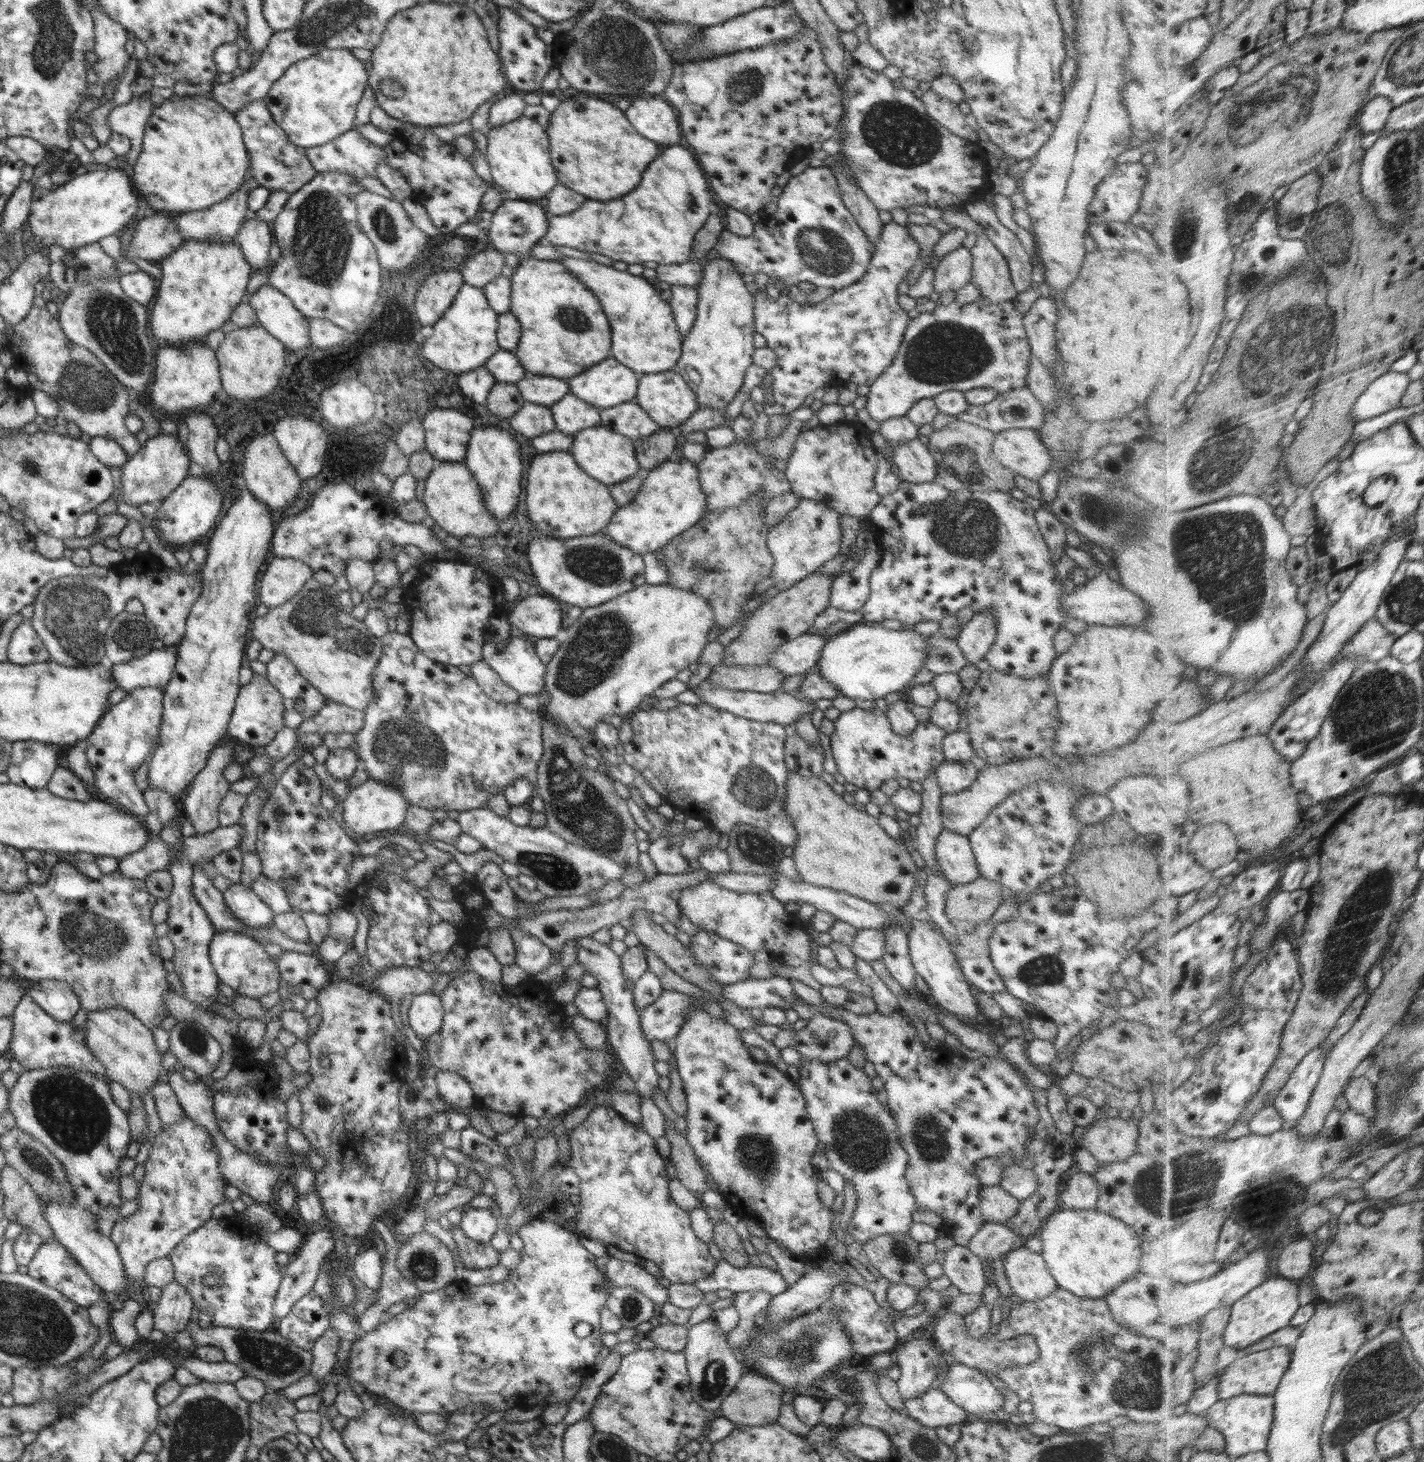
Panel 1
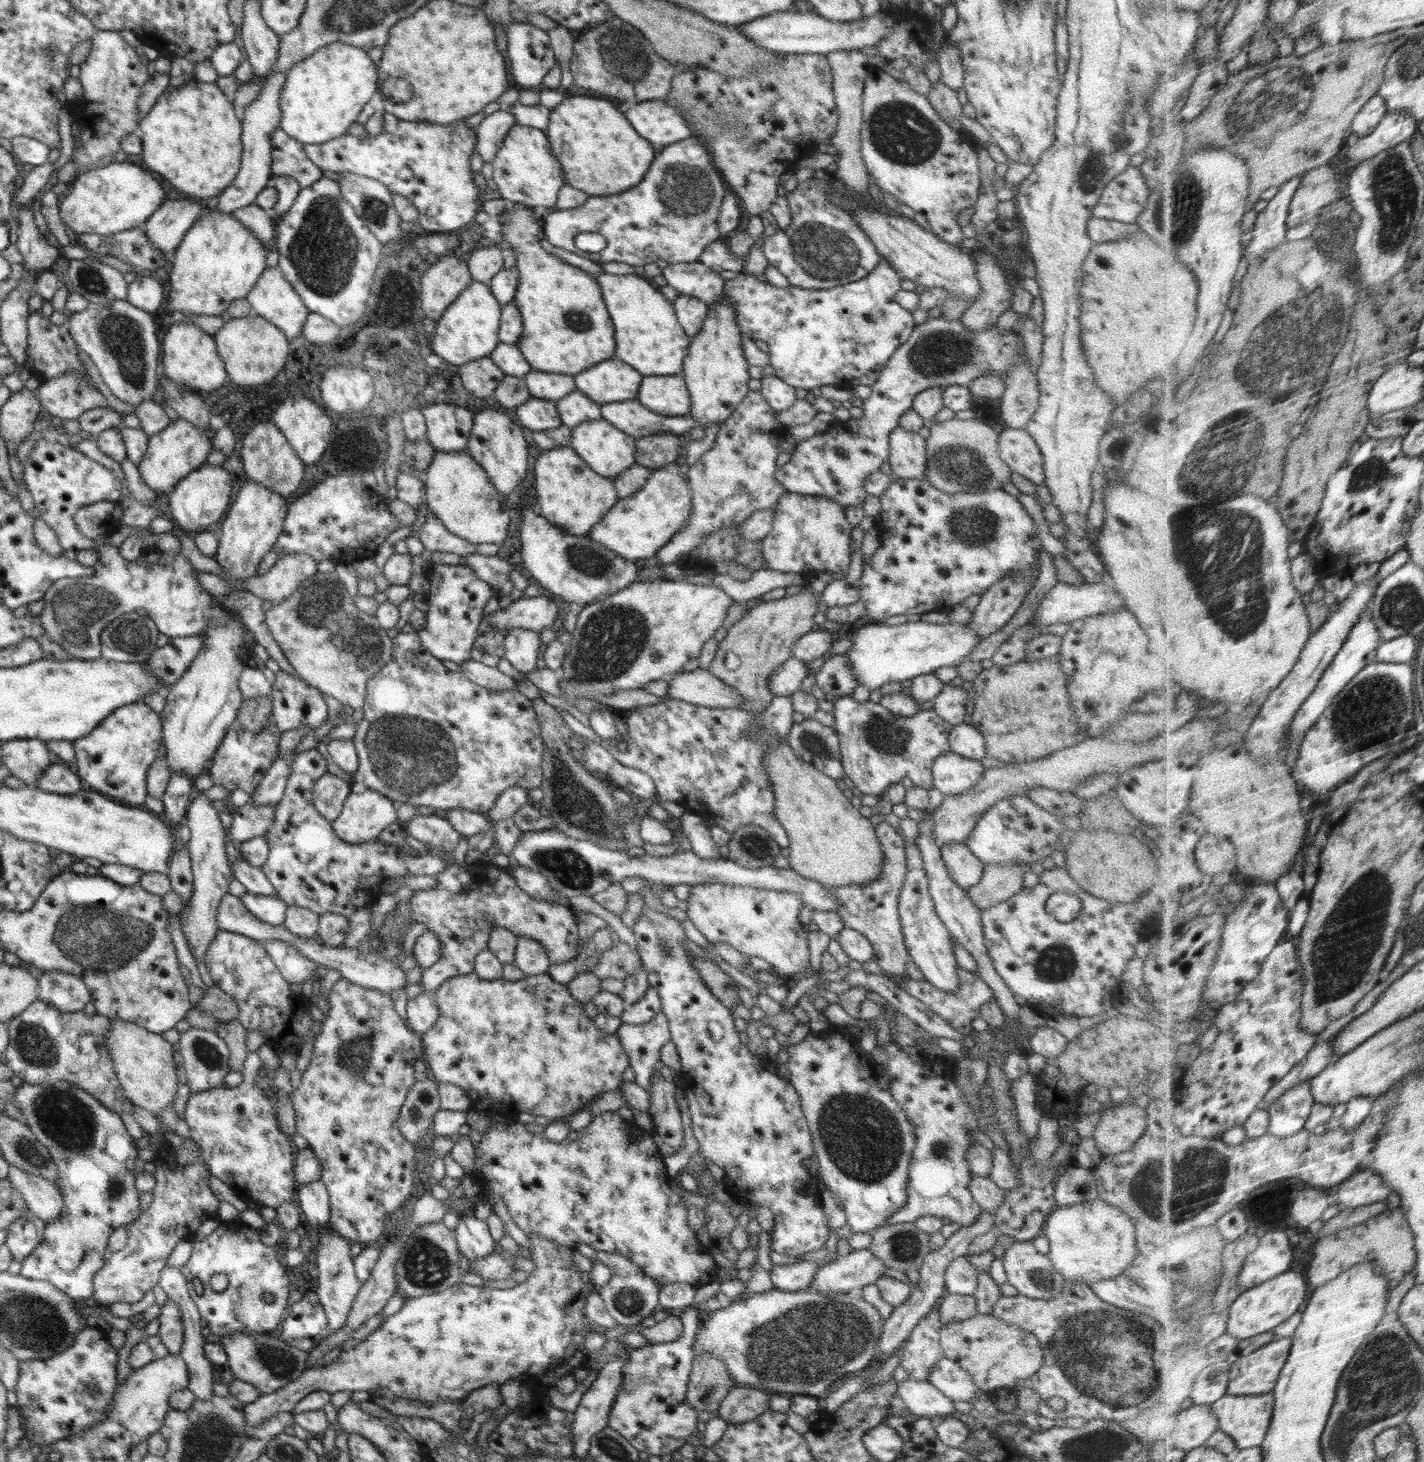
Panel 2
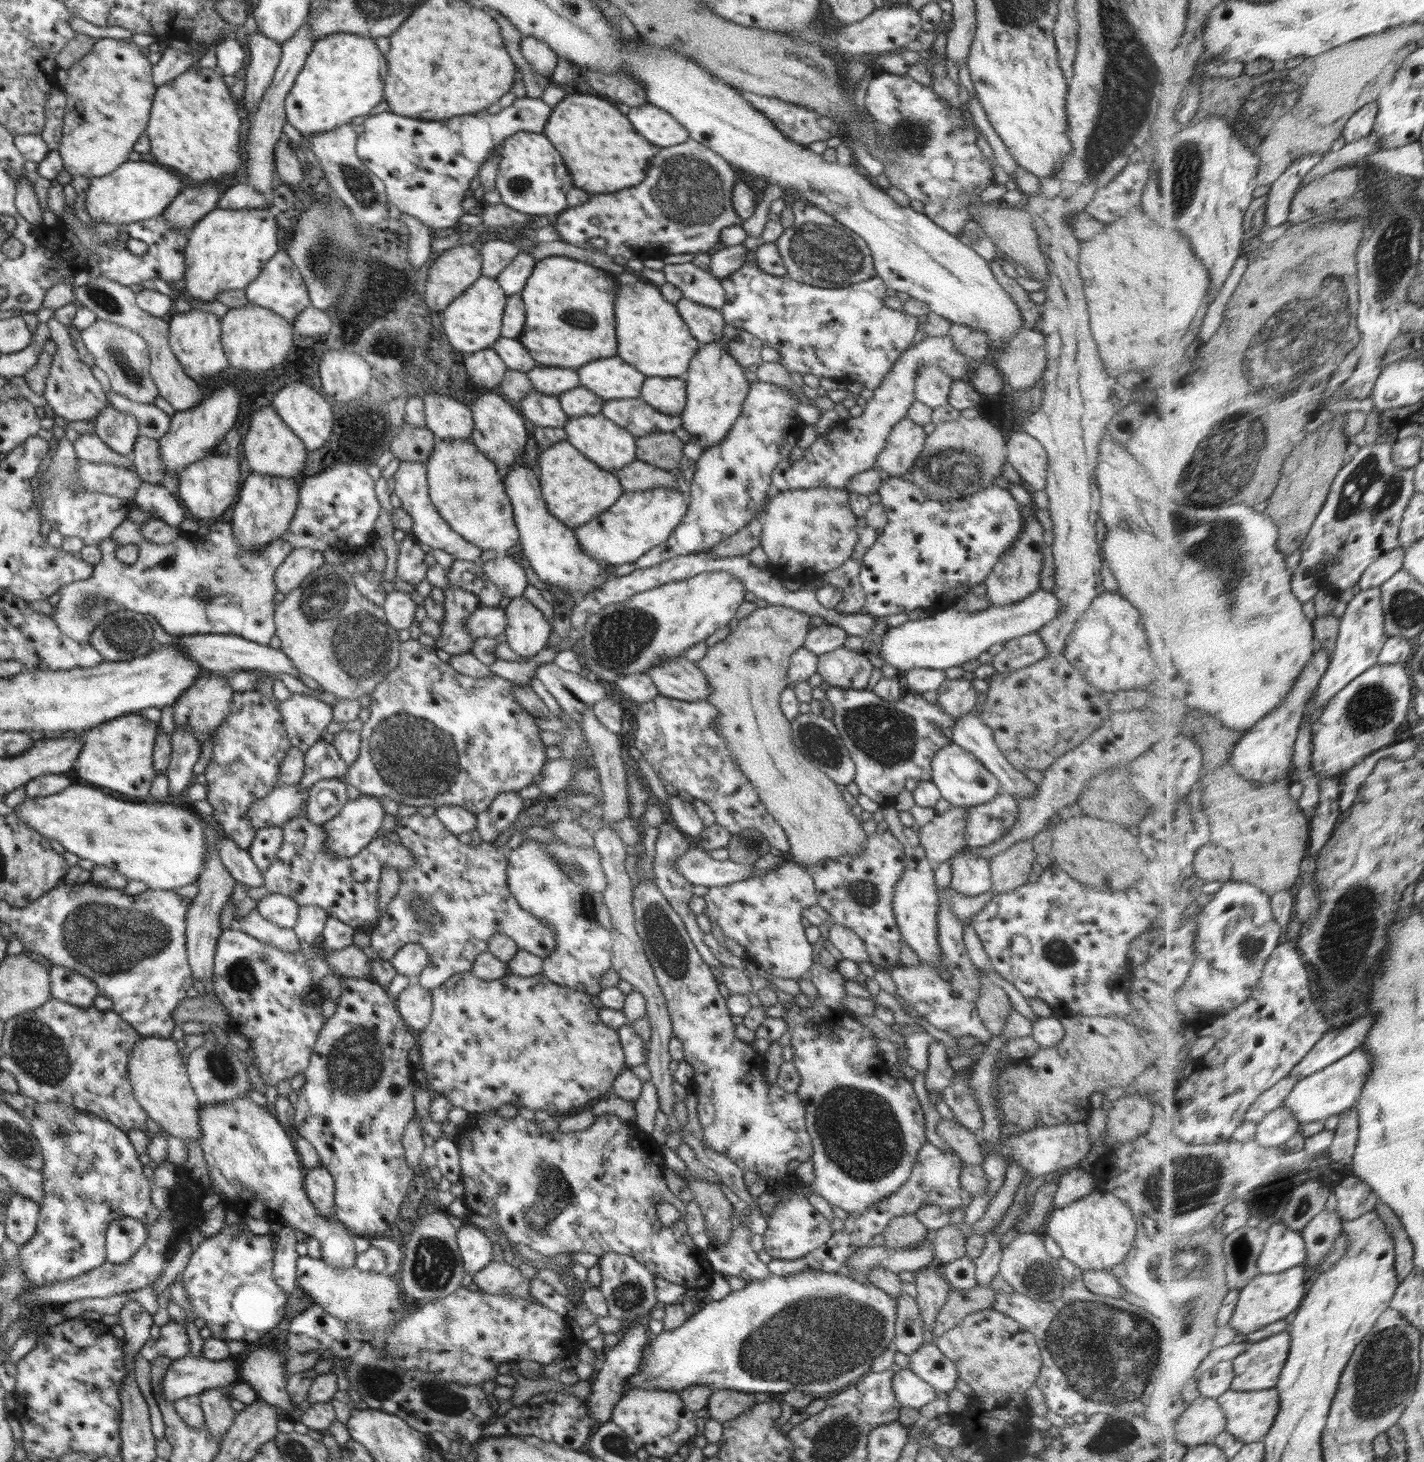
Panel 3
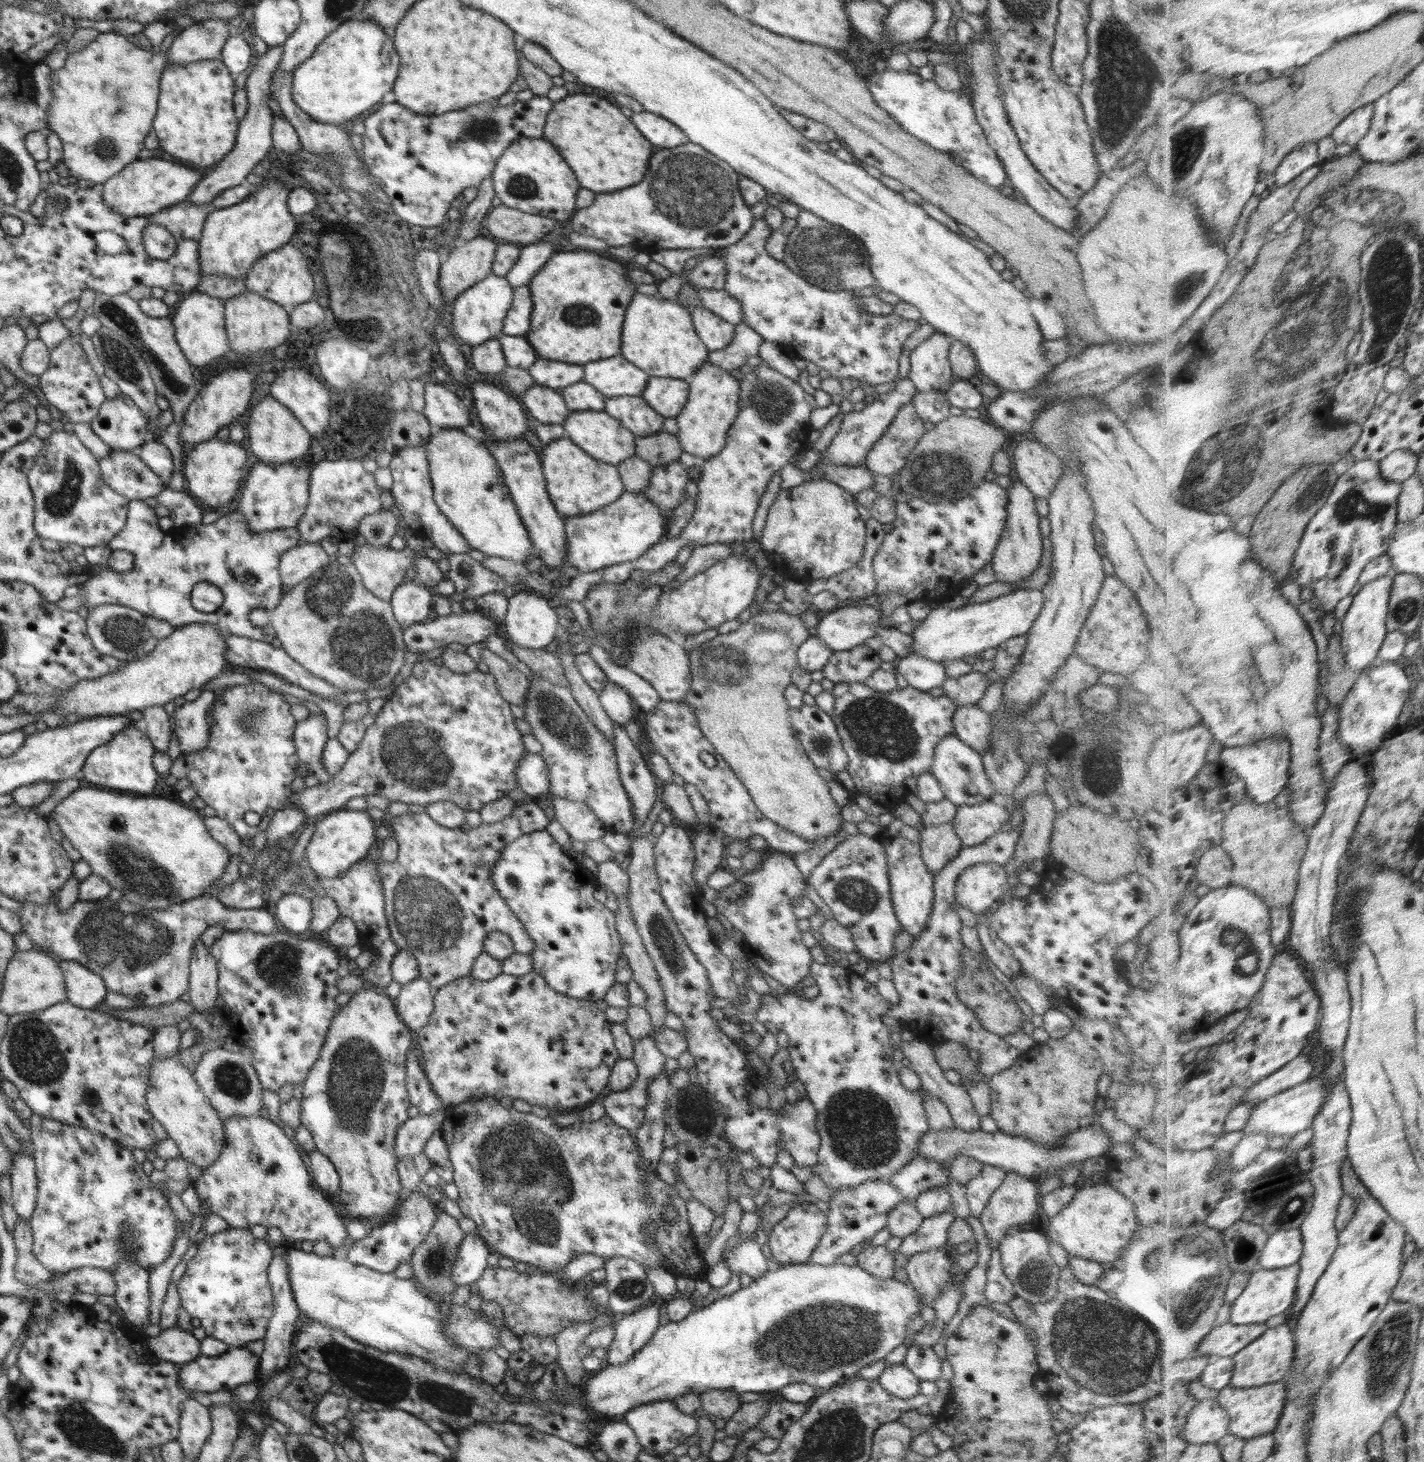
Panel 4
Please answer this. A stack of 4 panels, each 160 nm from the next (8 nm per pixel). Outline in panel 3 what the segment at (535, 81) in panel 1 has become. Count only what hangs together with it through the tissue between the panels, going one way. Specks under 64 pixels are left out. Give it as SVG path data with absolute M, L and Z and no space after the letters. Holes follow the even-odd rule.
M524 37L520 42L520 50L530 68L534 68L540 76L551 77L556 69L558 56L544 43L544 40Z

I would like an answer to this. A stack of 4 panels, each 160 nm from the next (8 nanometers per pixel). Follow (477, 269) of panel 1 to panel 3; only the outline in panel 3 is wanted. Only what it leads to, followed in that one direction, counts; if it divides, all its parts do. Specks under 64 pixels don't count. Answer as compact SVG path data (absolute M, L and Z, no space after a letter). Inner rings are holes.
M500 239L483 242L478 248L482 257L481 273L493 279L514 260L520 251L517 244Z

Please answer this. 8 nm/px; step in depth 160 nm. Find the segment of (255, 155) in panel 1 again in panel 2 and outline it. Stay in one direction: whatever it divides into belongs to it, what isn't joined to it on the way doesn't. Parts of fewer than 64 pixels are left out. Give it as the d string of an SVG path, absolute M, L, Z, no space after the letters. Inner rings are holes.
M278 127L271 136L270 178L294 178L302 189L309 188L320 180L323 172L308 158L303 145Z

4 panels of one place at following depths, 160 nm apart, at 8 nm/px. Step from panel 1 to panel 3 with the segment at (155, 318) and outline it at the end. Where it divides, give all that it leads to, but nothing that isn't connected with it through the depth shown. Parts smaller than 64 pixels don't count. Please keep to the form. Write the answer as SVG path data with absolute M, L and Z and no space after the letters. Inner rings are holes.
M216 207L205 214L188 232L185 248L185 289L192 298L210 302L221 292L245 289L263 264L278 250L278 224L273 208L230 210Z

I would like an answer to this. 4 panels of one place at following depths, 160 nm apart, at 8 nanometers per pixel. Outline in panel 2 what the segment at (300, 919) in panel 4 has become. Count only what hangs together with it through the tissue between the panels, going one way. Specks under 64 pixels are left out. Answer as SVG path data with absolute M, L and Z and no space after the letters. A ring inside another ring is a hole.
M246 893L241 901L258 920L266 924L280 926L285 921L287 904L276 896Z

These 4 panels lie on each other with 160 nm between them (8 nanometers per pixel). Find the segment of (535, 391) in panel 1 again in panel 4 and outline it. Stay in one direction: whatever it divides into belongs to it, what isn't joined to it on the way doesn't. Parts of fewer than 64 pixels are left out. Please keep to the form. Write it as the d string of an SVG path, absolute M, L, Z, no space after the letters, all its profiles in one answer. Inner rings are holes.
M537 358L527 369L536 384L560 391L565 386L583 380L583 365L575 365L550 359Z

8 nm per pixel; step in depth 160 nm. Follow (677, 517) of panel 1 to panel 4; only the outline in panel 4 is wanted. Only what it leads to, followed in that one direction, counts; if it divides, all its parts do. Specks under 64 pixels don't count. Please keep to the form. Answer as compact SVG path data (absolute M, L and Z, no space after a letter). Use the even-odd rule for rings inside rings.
M625 490L618 500L591 514L576 518L563 517L568 541L566 562L579 572L586 573L637 560L654 544L666 538L671 518L672 513L662 515L659 506L648 500L643 493Z

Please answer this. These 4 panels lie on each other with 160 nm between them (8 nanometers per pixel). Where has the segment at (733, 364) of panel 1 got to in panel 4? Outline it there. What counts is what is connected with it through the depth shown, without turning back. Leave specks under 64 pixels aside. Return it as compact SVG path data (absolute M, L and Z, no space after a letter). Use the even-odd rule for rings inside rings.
M707 360L692 378L688 379L688 383L689 395L686 404L675 418L679 428L676 435L683 452L708 459L724 448L728 429L739 413L739 381L730 375L730 371L714 366Z

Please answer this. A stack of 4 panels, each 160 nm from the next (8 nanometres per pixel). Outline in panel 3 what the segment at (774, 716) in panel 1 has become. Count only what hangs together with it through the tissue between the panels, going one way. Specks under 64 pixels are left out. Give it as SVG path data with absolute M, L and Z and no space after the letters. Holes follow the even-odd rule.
M684 656L650 668L645 674L652 679L662 696L694 702L706 701L711 693L704 673Z

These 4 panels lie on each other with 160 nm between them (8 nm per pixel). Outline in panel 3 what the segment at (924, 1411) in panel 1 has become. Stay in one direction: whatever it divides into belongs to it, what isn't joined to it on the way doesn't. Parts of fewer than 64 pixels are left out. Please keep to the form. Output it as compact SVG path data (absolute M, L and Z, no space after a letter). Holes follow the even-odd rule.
M900 1369L893 1374L892 1388L901 1406L920 1410L921 1406L938 1399L935 1388L910 1369Z

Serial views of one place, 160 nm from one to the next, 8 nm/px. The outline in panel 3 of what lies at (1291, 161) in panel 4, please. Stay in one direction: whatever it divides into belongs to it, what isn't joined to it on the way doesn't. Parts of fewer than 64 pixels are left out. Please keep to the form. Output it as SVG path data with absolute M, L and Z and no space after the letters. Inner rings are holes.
M1323 154L1304 155L1298 162L1294 162L1288 172L1273 185L1272 192L1268 195L1266 223L1272 228L1282 226L1289 221L1292 203L1300 186L1308 178L1308 174L1324 160Z

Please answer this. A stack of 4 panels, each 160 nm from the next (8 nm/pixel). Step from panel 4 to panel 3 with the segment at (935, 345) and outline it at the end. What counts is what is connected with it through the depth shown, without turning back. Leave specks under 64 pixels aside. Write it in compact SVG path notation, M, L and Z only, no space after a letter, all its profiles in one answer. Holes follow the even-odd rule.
M927 366L917 372L915 378L915 400L931 409L948 404L953 378L940 367Z

